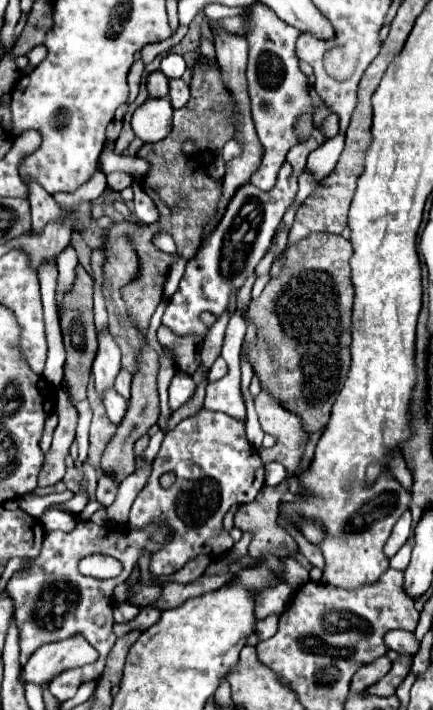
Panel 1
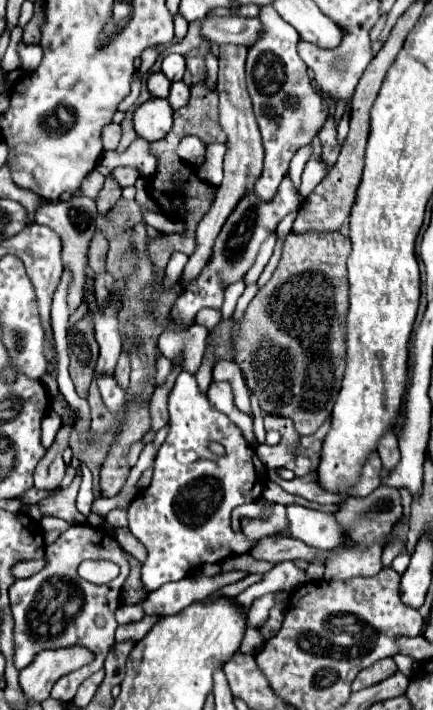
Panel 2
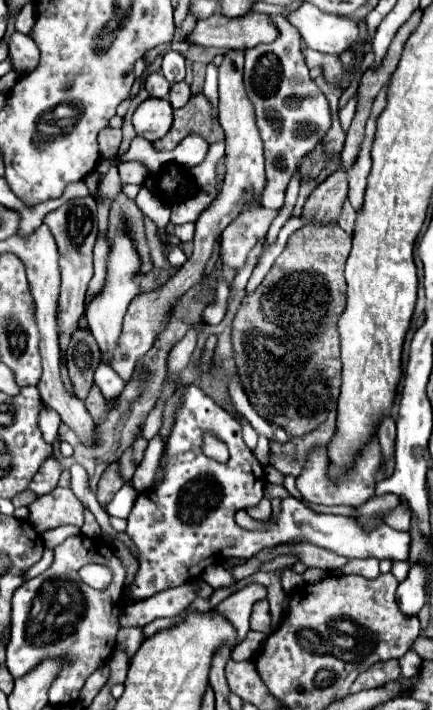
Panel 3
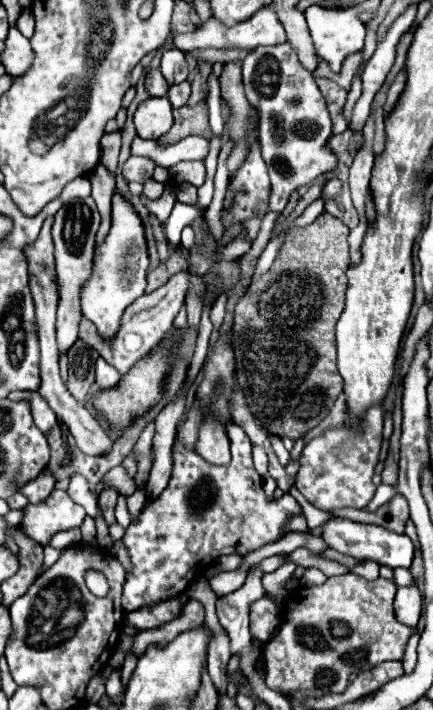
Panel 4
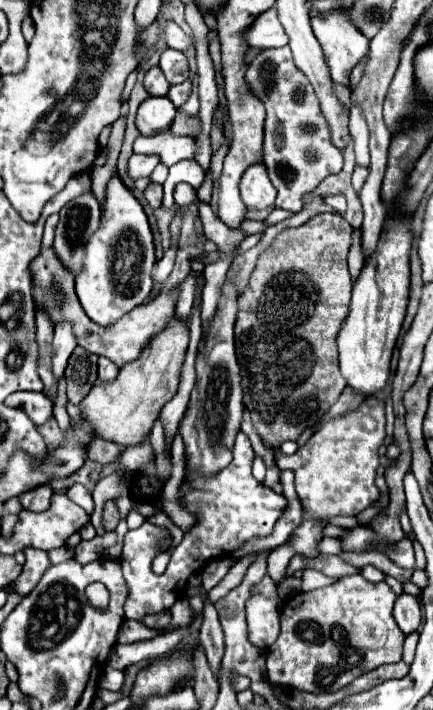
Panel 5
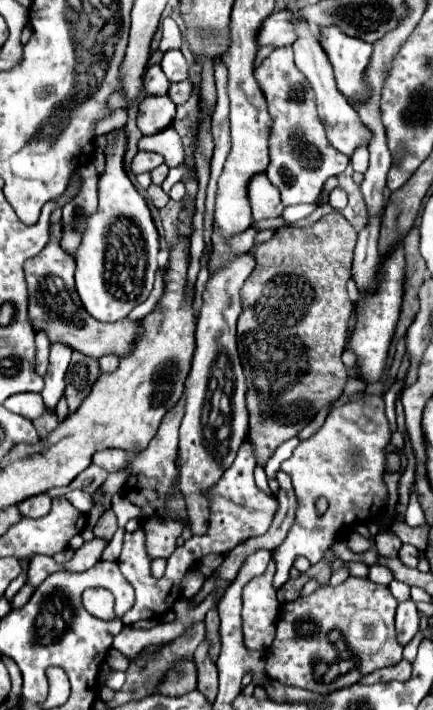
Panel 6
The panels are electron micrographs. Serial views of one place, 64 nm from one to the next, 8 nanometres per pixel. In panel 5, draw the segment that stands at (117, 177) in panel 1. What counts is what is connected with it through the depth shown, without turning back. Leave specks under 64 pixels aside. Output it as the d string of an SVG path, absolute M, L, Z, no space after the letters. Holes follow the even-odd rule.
M134 154L132 158L130 158L130 162L128 162L128 174L130 174L130 178L142 178L142 176L150 176L152 174L152 170L156 168L156 164L158 164L160 160L156 158L156 156L140 156L140 154Z

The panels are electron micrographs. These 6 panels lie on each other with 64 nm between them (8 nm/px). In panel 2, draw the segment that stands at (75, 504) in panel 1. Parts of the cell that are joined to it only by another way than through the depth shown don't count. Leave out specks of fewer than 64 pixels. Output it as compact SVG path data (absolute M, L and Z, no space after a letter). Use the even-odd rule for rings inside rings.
M82 467L82 481L76 500L77 509L88 517L91 513L93 501L92 474L88 468Z

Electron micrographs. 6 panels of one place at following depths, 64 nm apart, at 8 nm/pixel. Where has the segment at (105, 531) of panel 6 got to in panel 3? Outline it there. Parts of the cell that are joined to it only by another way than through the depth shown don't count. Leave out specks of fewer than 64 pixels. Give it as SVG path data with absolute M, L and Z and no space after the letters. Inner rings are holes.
M116 460L116 462L108 464L108 468L104 470L104 474L102 474L100 482L98 482L98 492L96 492L98 502L100 502L102 506L104 506L106 502L110 502L110 500L114 498L114 494L122 488L122 484L124 484L124 478L122 478L122 474L120 474L120 462Z

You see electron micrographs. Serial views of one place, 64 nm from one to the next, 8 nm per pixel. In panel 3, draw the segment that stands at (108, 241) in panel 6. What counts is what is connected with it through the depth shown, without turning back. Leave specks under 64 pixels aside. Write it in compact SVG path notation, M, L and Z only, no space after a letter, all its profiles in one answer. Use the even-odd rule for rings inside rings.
M120 226L118 234L114 238L114 244L110 248L110 254L108 254L108 274L106 274L104 288L100 290L100 294L94 296L94 300L86 308L86 322L94 334L100 350L102 350L102 362L104 364L110 364L112 350L116 350L116 342L118 342L120 330L122 330L122 318L126 314L128 304L132 302L134 296L140 294L140 288L134 282L134 272L138 270L138 266L140 266L140 262L138 262L136 248L134 248L132 240L128 238L126 228Z

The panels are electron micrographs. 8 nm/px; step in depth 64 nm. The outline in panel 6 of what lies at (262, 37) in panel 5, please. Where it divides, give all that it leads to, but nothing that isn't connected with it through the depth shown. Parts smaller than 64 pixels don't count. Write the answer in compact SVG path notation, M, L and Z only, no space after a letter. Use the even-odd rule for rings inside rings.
M274 10L266 20L264 26L260 26L260 34L256 42L260 46L290 46L294 42L296 34L290 24L290 14Z

